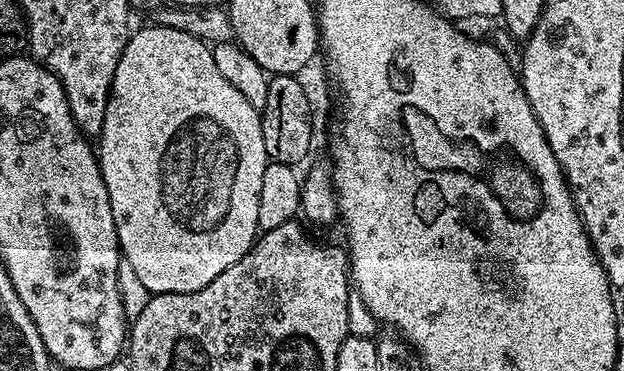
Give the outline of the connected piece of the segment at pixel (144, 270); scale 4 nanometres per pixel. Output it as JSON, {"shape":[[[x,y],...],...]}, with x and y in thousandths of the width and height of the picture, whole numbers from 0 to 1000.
{"shape":[[[240,70],[212,84],[204,100],[204,121],[194,146],[194,167],[188,167],[188,199],[181,199],[178,261],[168,286],[168,329],[162,340],[162,361],[155,369],[155,418],[159,456],[168,480],[168,512],[175,512],[175,555],[181,566],[181,598],[188,609],[188,642],[196,698],[213,722],[220,752],[247,792],[250,787],[308,787],[322,782],[348,749],[348,739],[361,739],[367,717],[373,717],[402,671],[417,623],[412,598],[412,544],[418,523],[418,480],[425,480],[425,458],[431,439],[425,415],[425,372],[418,350],[421,326],[417,294],[402,283],[397,270],[377,240],[341,170],[338,129],[324,108],[309,102],[309,92],[296,92],[290,81]]]}

